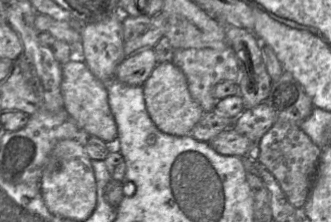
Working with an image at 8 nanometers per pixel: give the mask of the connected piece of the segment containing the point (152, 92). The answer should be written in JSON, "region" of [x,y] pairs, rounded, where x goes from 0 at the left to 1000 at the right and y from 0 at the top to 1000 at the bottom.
{"region":[[[474,284],[429,383],[444,505],[468,568],[492,599],[538,617],[577,604],[616,500],[577,437],[556,329],[523,284]]]}

